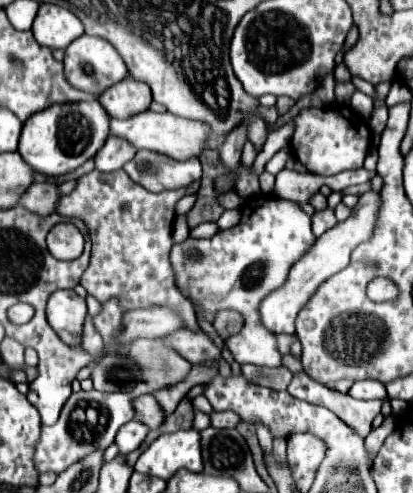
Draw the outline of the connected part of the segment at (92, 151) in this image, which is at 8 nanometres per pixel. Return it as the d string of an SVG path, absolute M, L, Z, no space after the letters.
M98 99L50 105L48 109L30 115L30 119L22 125L18 153L28 165L44 175L64 175L96 155L96 151L110 135L108 125L110 115L106 113L106 109L102 109Z

